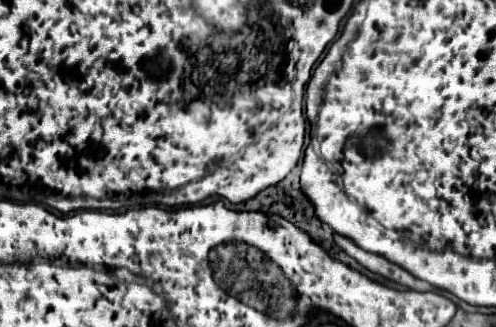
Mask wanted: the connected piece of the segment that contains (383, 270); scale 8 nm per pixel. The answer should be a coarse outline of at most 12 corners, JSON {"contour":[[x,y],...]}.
{"contour":[[347,237],[337,243],[361,267],[399,285],[431,291],[425,281],[385,261],[381,255],[363,251]]}

